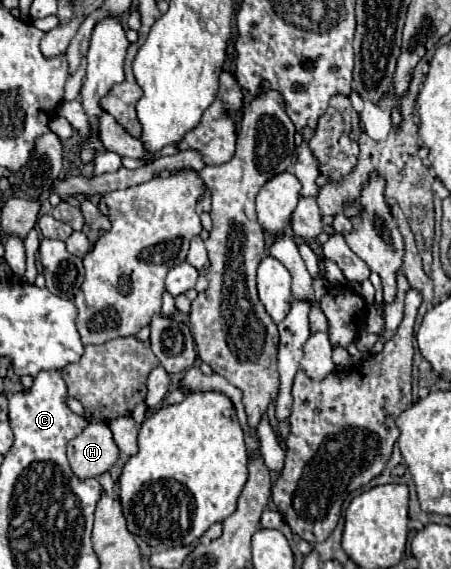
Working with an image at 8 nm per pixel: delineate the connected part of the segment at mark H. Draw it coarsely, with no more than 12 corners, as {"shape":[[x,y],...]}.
{"shape":[[89,424],[67,444],[77,478],[97,478],[119,456],[107,424]]}

